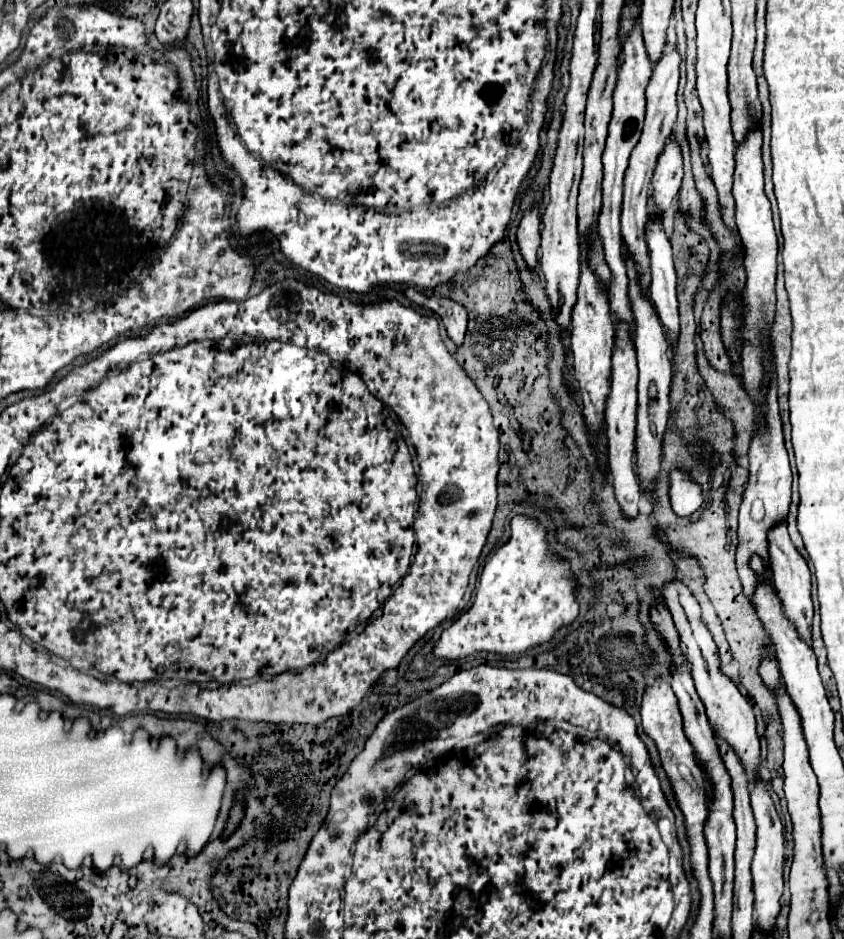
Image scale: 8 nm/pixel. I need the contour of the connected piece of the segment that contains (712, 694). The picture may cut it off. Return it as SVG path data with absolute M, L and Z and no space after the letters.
M666 582L664 598L666 598L666 606L674 618L674 624L680 632L684 652L686 652L688 660L692 662L692 678L696 682L696 692L706 706L706 716L712 726L712 732L716 738L724 740L736 752L750 782L754 782L754 778L758 778L758 774L760 774L760 740L756 734L756 720L754 720L752 704L738 692L736 684L726 674L720 672L718 648L716 648L708 628L700 620L700 606L694 600L694 596L690 594L690 590L686 586L682 586L680 582Z

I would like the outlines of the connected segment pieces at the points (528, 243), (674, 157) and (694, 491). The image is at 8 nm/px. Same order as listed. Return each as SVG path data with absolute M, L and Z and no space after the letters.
M538 210L524 212L518 226L518 244L528 266L538 262L538 246L540 246L540 214Z
M670 138L664 144L664 150L658 156L654 178L652 178L652 198L656 198L656 206L660 206L660 214L670 208L670 202L676 198L682 182L682 148Z
M680 470L670 472L670 502L678 516L688 516L702 506L700 486Z

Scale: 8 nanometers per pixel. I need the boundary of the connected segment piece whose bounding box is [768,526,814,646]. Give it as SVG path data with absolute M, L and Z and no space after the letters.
M776 526L776 530L772 530L770 538L770 554L772 554L772 578L778 590L778 596L782 600L784 606L784 614L786 618L792 622L792 626L796 628L798 636L802 642L806 642L808 646L812 646L812 618L814 618L814 606L812 606L812 582L810 582L810 570L804 562L804 558L798 554L798 550L794 548L786 526Z

